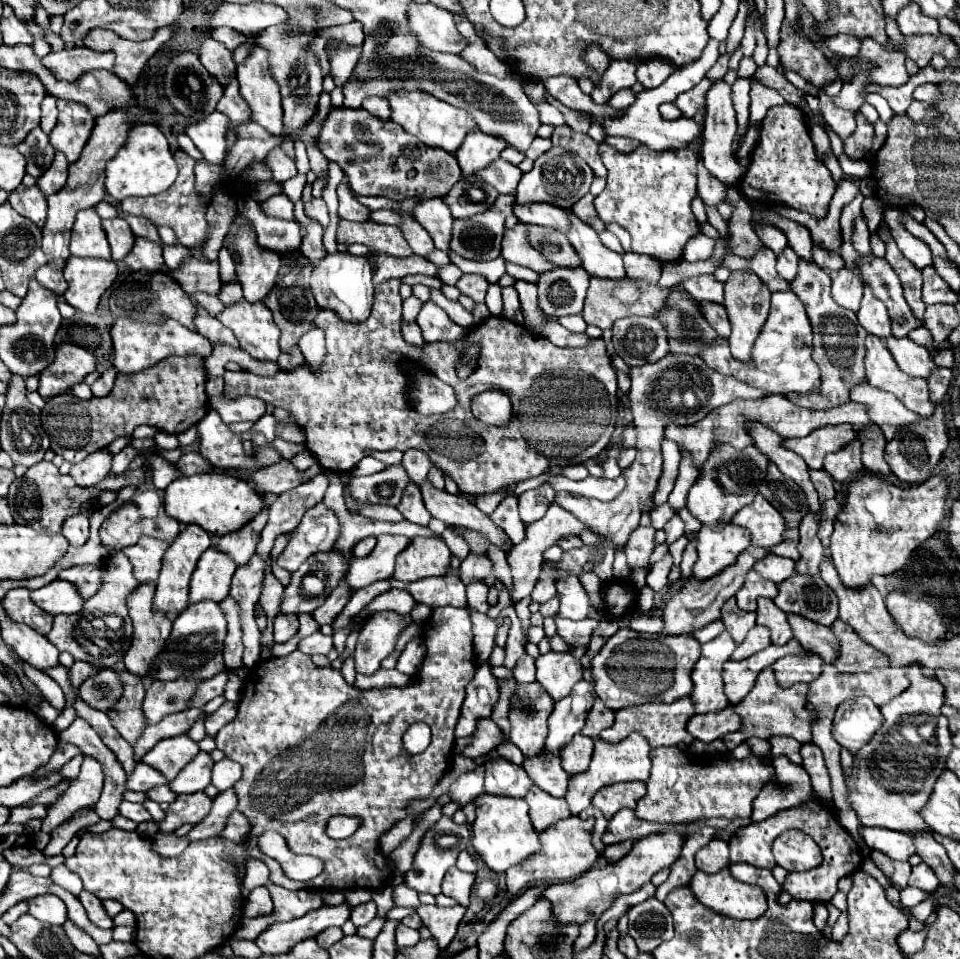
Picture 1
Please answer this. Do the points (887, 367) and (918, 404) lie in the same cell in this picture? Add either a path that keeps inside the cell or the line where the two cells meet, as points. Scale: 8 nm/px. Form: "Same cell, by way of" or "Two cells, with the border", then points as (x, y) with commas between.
Same cell, by way of (903, 385)

